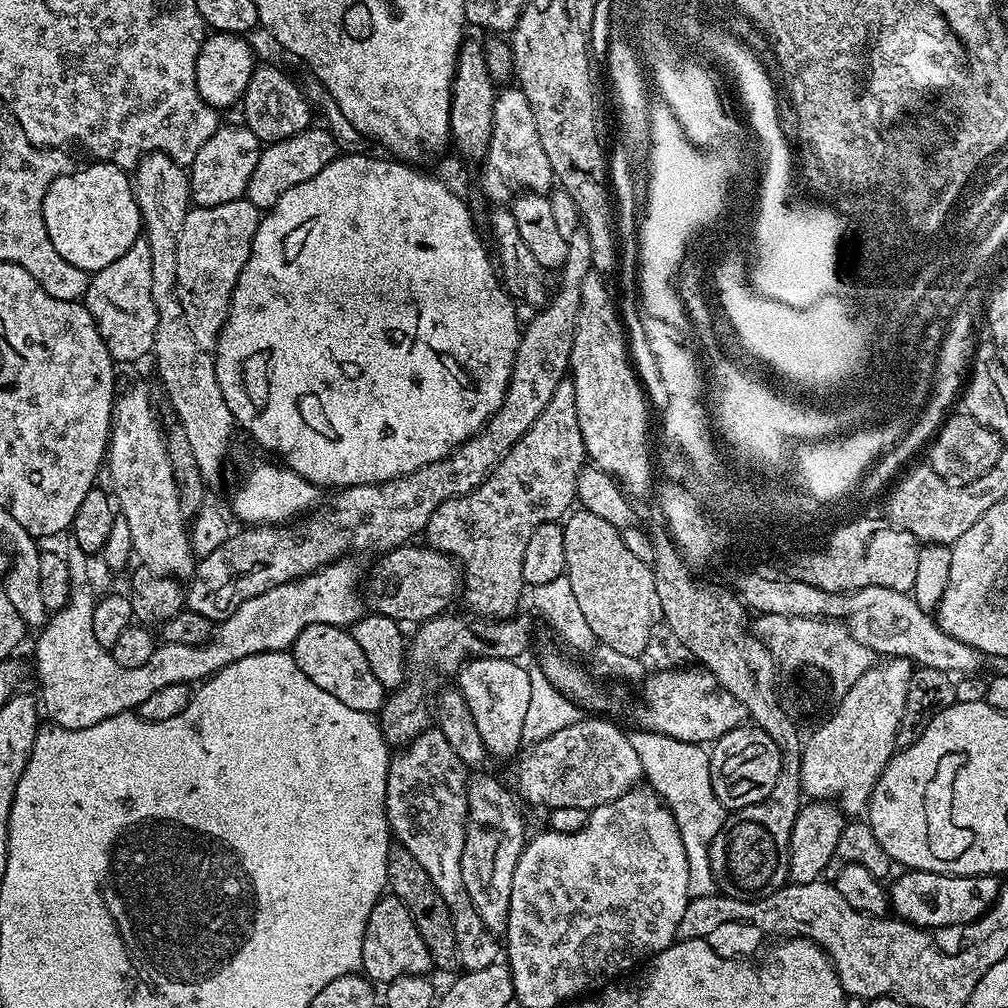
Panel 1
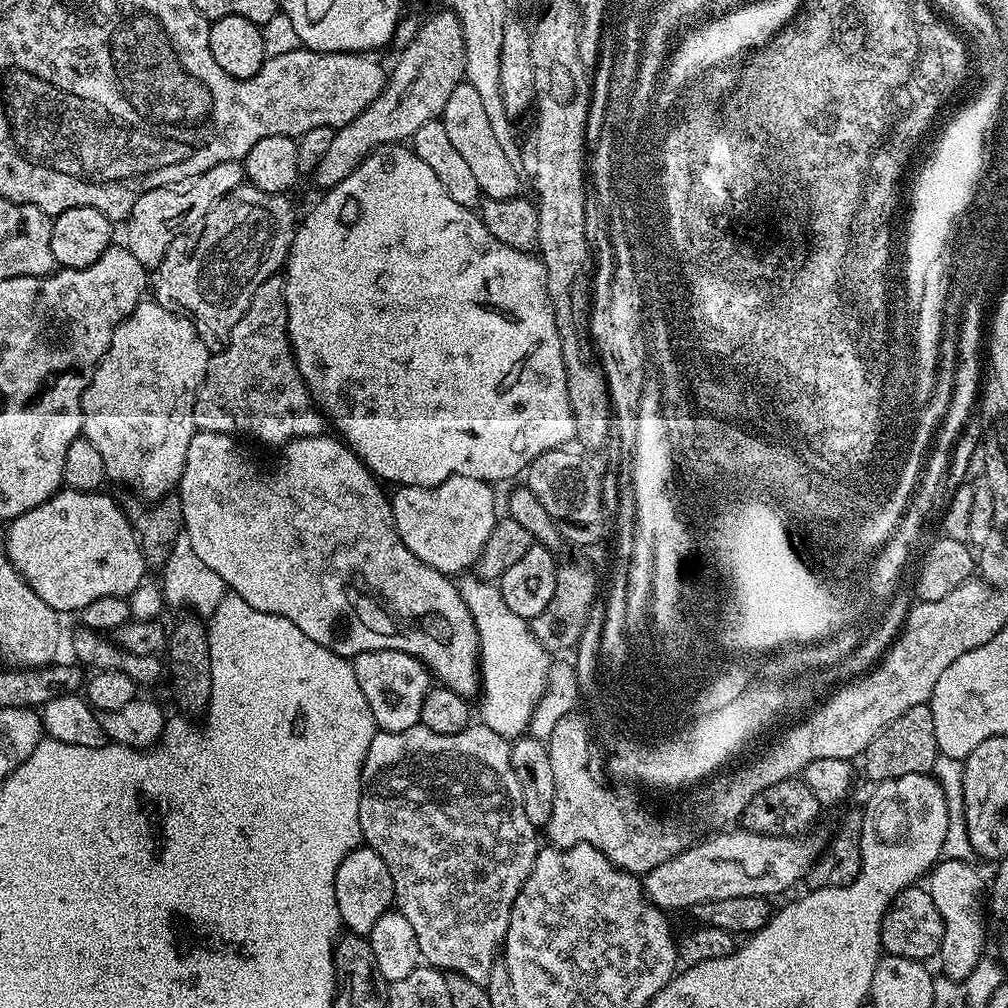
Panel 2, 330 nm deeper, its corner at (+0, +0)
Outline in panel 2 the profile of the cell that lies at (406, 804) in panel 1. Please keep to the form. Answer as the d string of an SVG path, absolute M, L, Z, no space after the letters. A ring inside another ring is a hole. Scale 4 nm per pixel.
M472 722L466 730L458 735L434 734L426 725L418 723L410 730L397 732L377 731L376 737L370 742L370 750L366 754L364 769L360 775L360 805L358 818L360 819L360 835L367 847L373 848L386 862L390 870L390 878L394 878L395 907L410 922L414 929L414 938L418 938L418 950L421 961L425 965L438 968L445 974L455 974L470 978L470 982L487 985L490 970L498 962L504 936L508 933L508 923L514 902L530 874L536 861L538 843L536 844L537 825L526 818L526 806L522 798L522 786L518 786L518 774L514 774L512 765L512 744L509 737L494 734L490 726L483 722Z

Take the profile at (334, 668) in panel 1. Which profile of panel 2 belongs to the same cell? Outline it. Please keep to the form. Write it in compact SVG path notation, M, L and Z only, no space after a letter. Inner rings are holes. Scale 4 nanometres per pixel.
M370 650L358 654L351 661L358 686L366 694L366 702L376 719L376 727L381 732L410 730L420 723L422 704L433 687L434 680L428 667L416 656L398 650Z

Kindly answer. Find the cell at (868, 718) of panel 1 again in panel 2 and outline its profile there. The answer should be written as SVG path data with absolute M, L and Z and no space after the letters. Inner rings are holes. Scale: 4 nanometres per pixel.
M720 830L713 840L693 843L682 854L662 862L643 877L644 891L661 910L668 908L695 909L697 904L722 898L762 896L773 898L779 892L803 881L818 859L818 851L808 838L767 836L761 832Z

